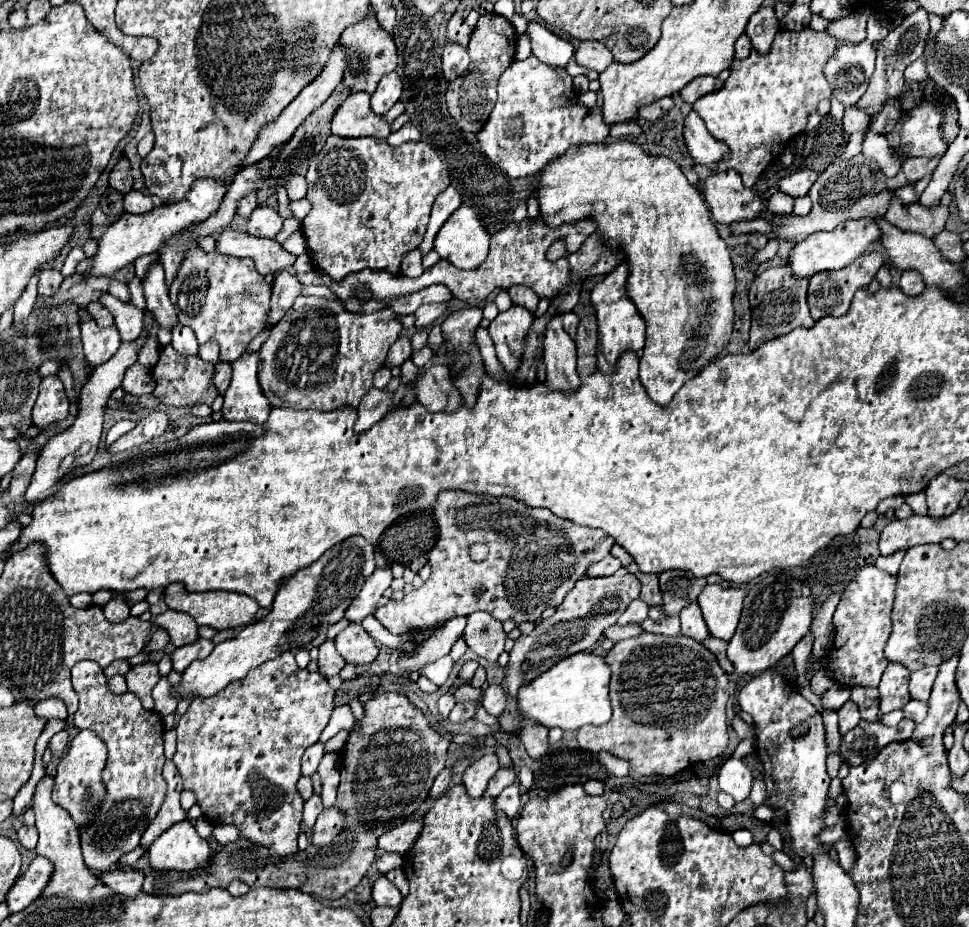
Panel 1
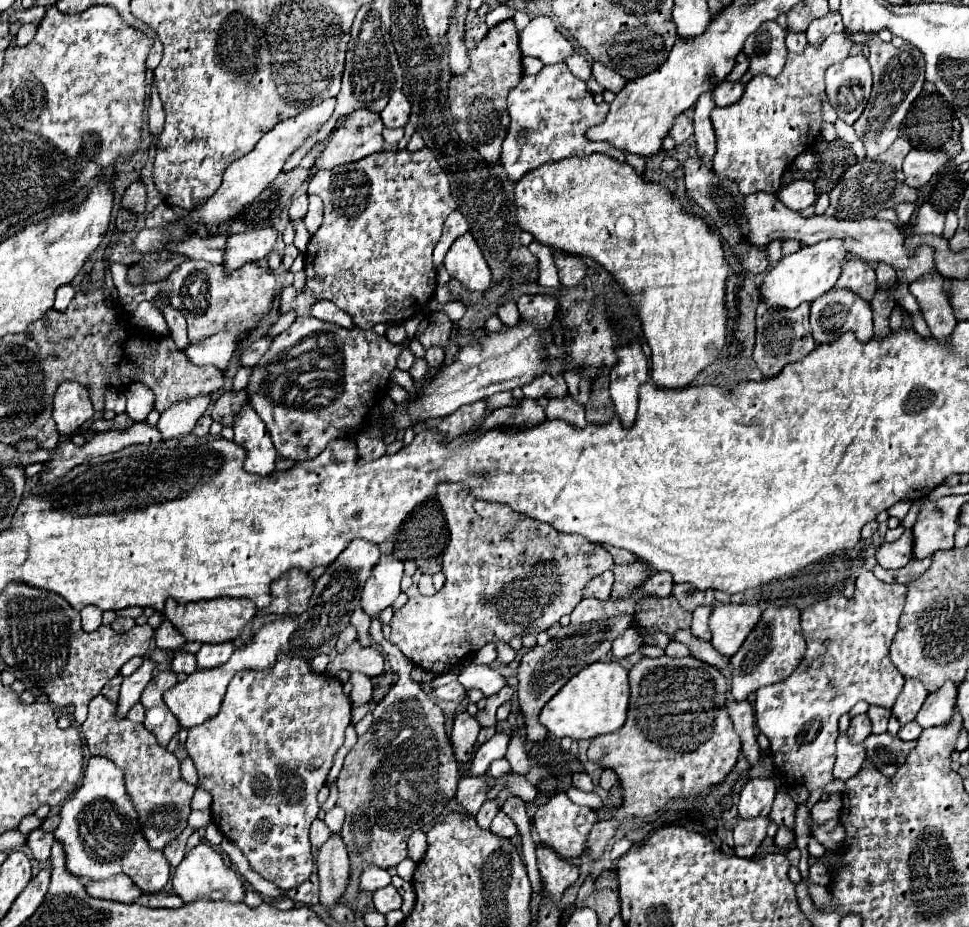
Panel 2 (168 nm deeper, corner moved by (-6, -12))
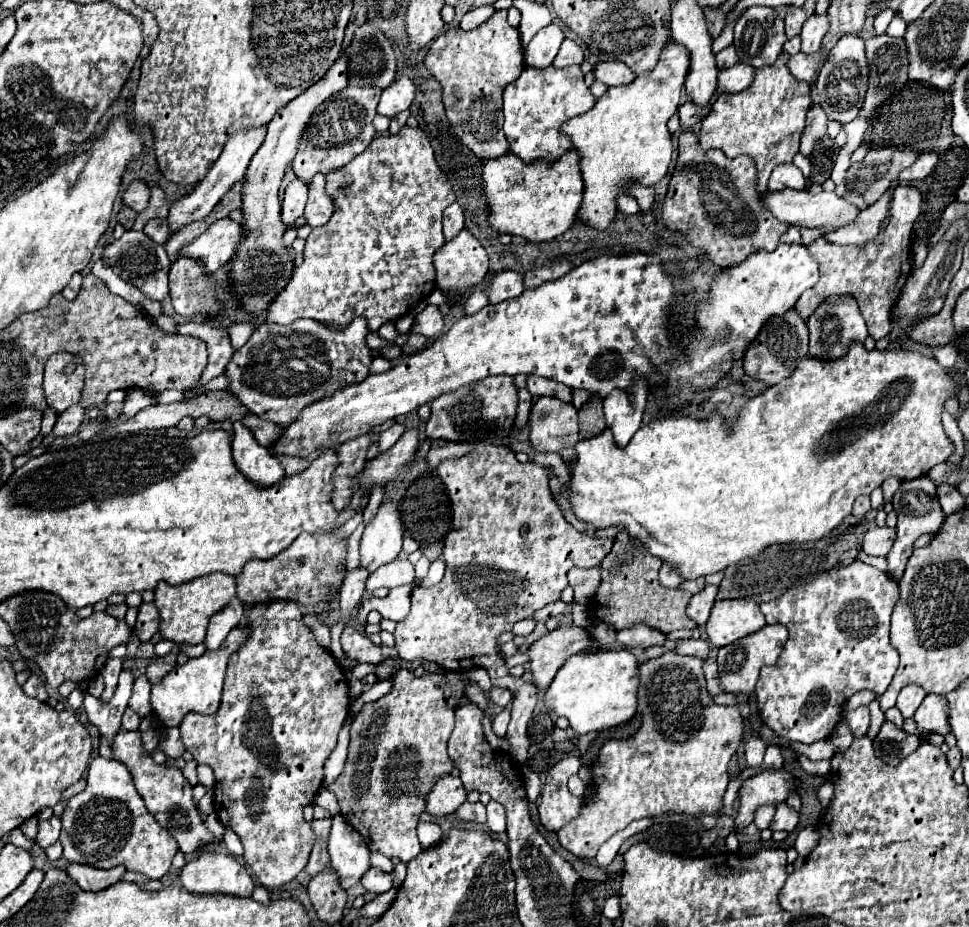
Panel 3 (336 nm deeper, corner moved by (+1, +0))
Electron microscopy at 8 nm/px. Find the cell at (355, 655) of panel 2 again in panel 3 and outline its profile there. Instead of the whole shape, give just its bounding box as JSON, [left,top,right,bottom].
[341,625,381,663]

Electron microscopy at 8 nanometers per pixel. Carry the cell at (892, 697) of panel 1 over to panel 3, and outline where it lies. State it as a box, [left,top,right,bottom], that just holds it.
[897,685,927,717]

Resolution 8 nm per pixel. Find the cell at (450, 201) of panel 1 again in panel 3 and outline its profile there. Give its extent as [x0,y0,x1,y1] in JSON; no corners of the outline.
[443,203,465,241]

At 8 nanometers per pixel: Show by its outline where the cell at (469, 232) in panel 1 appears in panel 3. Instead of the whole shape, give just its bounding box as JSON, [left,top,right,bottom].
[433,229,489,303]

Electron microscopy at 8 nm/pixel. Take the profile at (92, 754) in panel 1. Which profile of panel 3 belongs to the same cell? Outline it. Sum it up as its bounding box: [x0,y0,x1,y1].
[63,757,179,879]

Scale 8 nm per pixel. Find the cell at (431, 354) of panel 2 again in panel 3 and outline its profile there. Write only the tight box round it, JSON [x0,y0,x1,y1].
[401,333,427,355]

